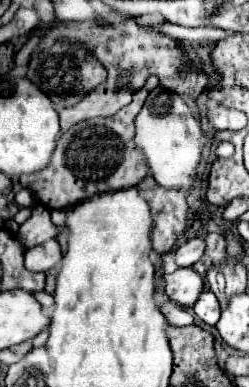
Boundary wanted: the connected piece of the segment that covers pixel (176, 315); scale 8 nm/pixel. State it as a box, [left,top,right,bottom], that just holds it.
[160,302,194,326]

